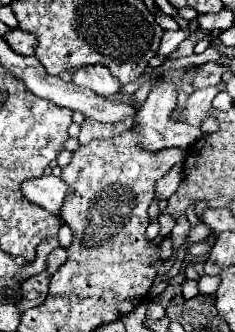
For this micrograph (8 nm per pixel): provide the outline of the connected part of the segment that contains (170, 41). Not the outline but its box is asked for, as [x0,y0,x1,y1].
[156,18,198,57]

